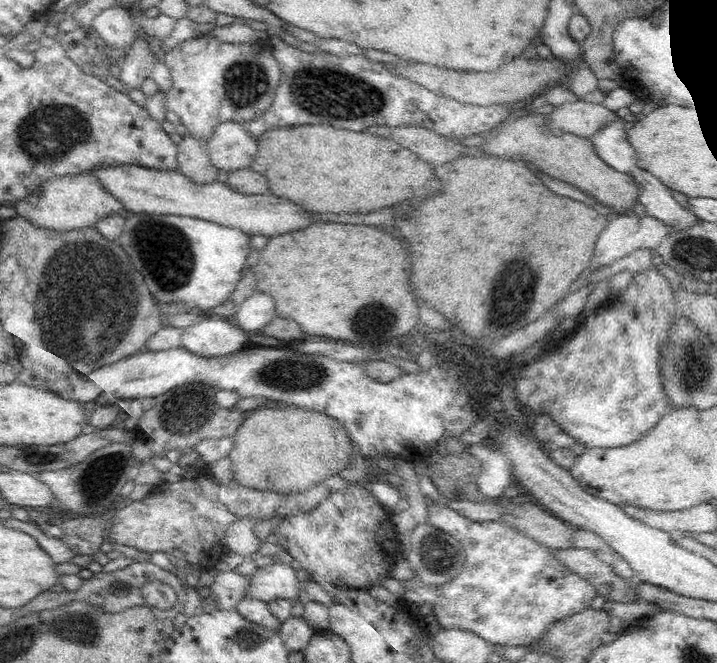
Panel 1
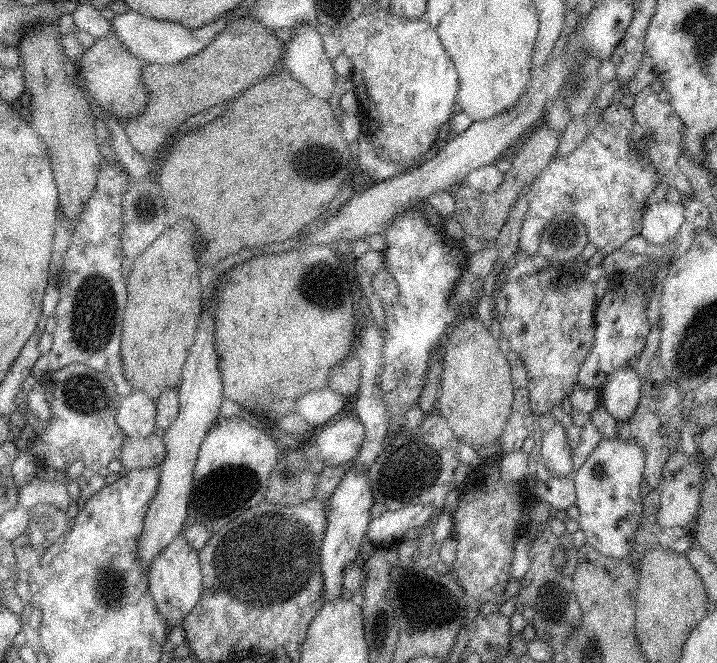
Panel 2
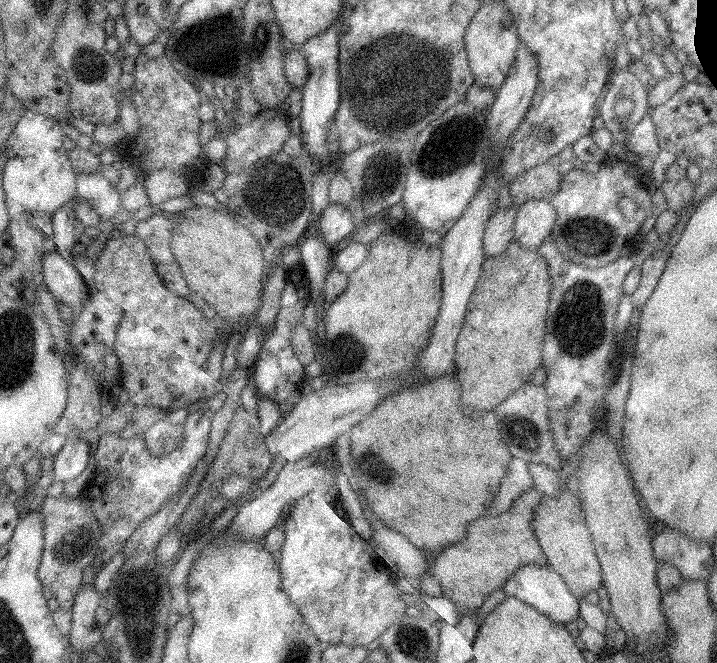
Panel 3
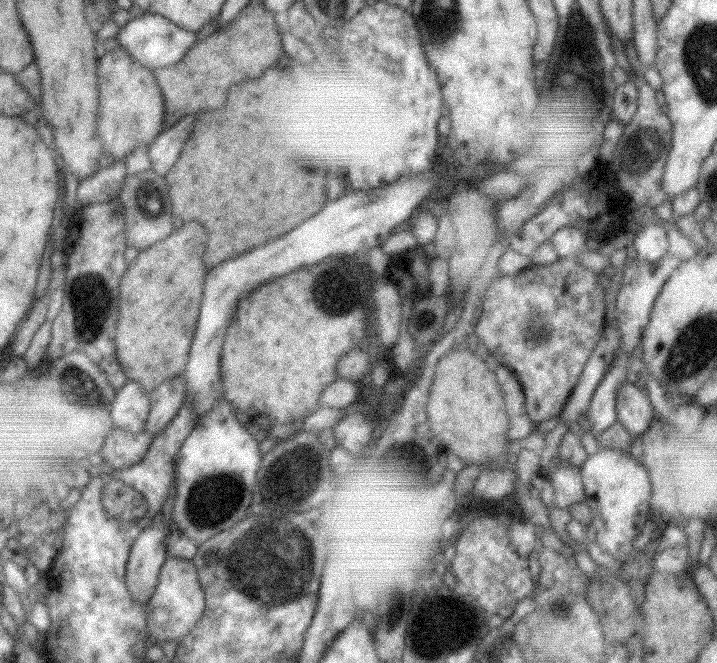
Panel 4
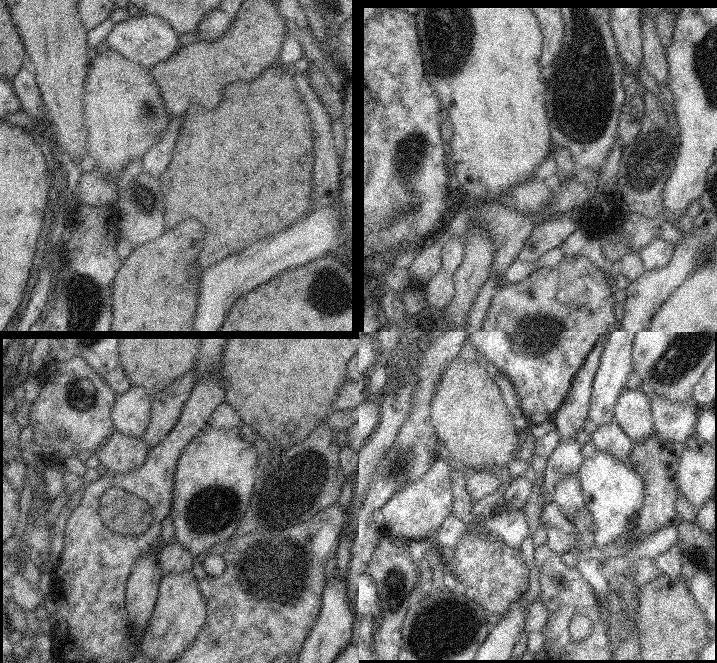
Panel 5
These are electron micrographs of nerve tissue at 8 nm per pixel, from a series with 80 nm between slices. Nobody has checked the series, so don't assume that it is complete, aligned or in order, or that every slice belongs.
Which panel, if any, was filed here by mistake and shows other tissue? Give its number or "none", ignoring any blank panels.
none

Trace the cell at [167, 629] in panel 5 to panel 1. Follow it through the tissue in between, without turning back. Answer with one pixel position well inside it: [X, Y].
[72, 201]

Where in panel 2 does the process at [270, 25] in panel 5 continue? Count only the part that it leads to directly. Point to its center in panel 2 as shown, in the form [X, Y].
[238, 60]

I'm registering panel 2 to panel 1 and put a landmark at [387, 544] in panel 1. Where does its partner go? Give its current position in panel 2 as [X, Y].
[549, 285]

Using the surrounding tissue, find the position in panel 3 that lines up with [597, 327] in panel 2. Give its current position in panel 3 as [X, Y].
[121, 355]

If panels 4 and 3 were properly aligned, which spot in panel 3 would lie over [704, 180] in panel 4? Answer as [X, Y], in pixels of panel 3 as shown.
[11, 521]

